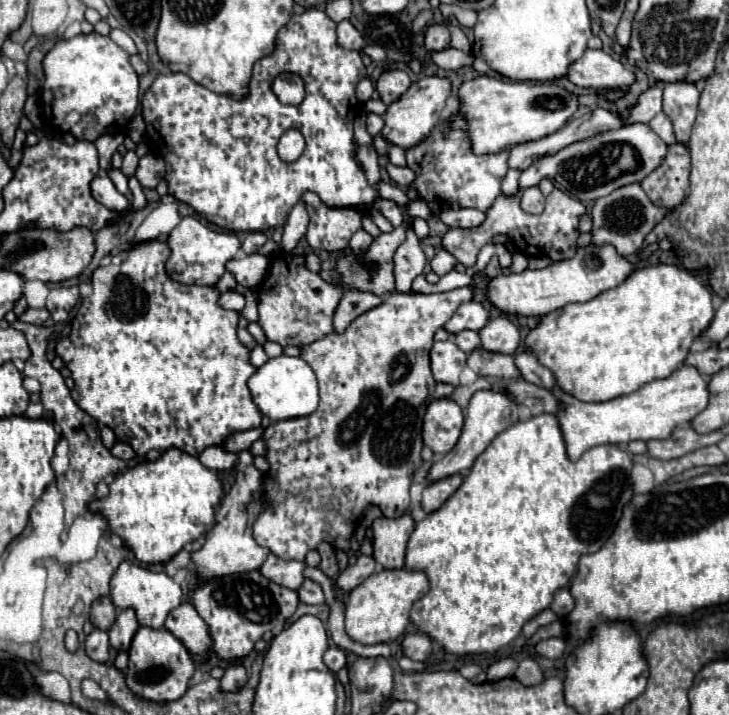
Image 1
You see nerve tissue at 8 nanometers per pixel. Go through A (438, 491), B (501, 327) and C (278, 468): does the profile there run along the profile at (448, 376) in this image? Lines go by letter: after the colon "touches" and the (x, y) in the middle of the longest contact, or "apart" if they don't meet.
A: apart
B: apart
C: touches (430, 363)

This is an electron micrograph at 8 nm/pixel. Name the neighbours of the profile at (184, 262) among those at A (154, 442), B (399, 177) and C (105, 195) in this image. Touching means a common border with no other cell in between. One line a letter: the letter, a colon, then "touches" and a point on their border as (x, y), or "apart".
A: touches (179, 280)
B: apart
C: apart

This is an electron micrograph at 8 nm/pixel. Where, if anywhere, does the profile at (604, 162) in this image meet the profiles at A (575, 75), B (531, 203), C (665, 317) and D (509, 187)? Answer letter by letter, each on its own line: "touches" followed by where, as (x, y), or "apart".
A: apart
B: touches (528, 186)
C: apart
D: touches (518, 180)

